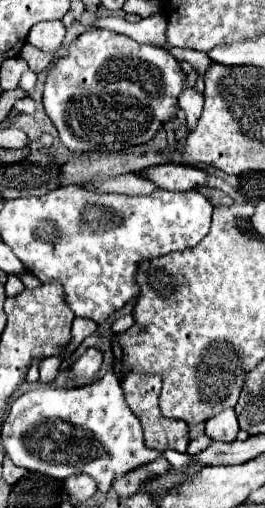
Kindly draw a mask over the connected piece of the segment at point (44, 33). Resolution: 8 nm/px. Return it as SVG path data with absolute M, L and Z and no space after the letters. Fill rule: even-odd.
M51 20L35 24L27 36L27 42L43 52L55 54L61 48L63 38L65 38L65 26L59 20Z

